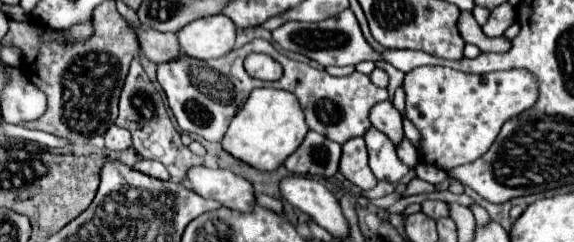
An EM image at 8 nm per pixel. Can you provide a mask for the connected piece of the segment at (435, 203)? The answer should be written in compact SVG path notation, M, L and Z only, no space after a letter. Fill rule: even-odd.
M424 200L422 202L422 212L426 216L430 216L432 220L440 220L448 216L448 204L440 202L440 200Z

